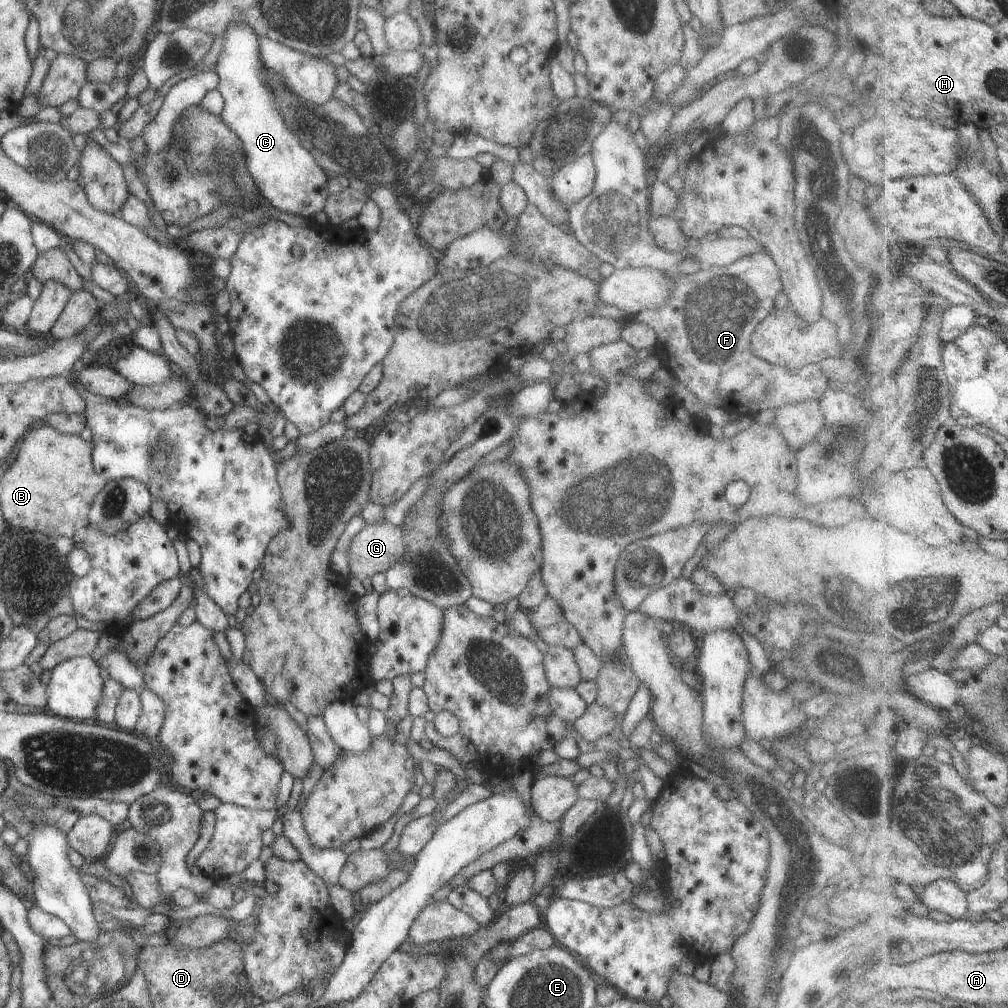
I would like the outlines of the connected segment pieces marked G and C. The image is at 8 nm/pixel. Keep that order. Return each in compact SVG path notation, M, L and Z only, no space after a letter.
M388 522L364 527L351 539L348 546L348 561L350 574L357 579L369 578L377 572L384 572L400 560L404 552L405 541L399 525L392 525Z
M228 22L227 28L220 36L222 47L216 62L216 75L218 83L216 89L221 93L223 104L220 112L221 120L228 126L242 142L246 155L246 170L252 182L258 188L260 196L271 206L280 211L291 212L306 218L323 218L324 202L328 197L328 177L325 171L315 162L315 159L305 150L297 137L287 130L278 108L274 105L274 96L265 86L260 70L263 62L258 53L258 36L255 31L245 23Z

